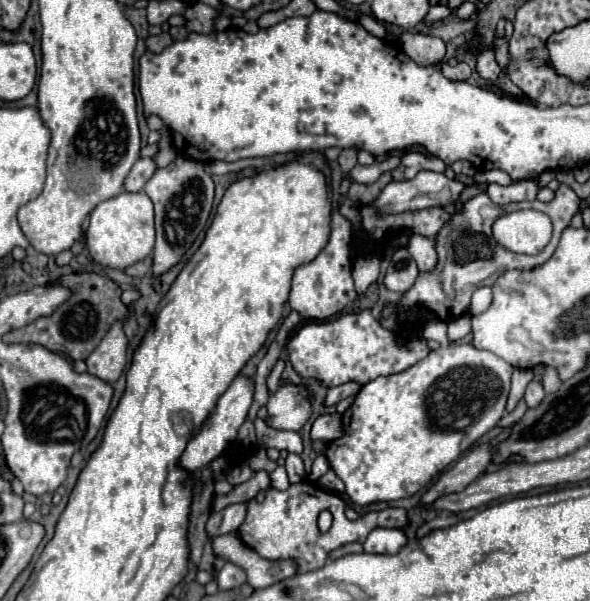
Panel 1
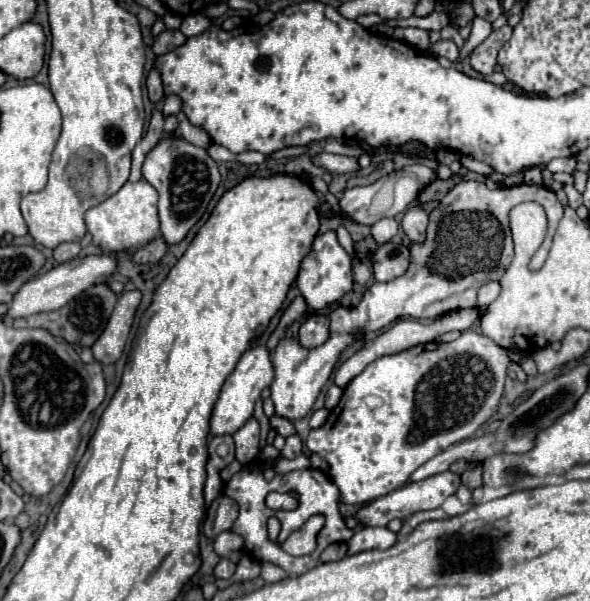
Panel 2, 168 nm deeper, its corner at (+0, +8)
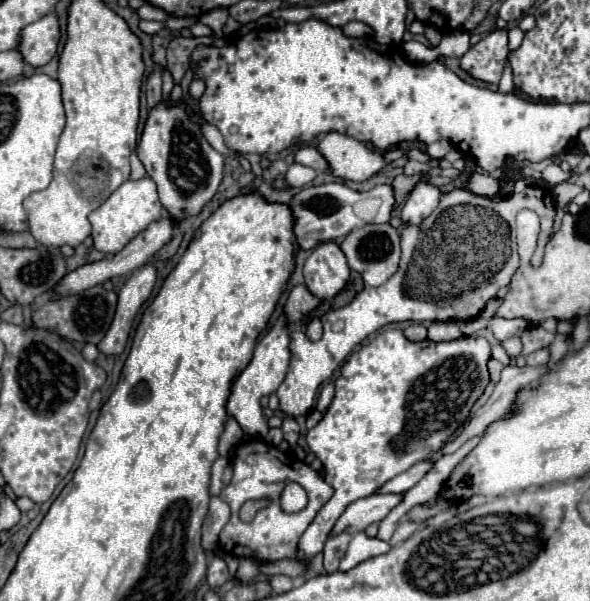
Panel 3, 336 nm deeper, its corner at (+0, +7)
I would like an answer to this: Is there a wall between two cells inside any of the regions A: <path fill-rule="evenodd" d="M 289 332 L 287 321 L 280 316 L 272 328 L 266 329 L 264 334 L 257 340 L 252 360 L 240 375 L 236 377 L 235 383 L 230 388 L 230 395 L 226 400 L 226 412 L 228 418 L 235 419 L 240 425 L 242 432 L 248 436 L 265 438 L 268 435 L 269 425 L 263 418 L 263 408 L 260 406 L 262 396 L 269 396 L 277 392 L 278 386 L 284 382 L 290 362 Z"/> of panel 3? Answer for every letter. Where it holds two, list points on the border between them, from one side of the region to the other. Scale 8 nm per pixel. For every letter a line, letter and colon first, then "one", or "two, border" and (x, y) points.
A: one

